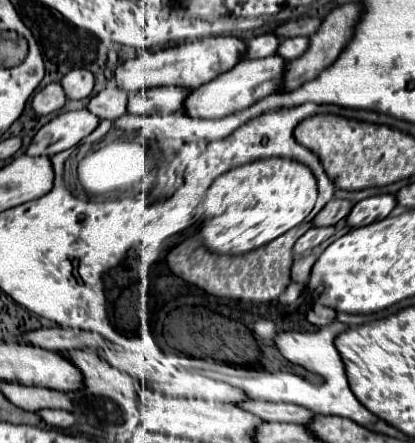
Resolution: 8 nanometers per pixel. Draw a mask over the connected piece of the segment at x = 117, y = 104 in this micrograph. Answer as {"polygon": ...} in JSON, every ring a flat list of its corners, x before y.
{"polygon":[[110,83,106,89,102,89,98,95,94,95,88,103,88,109,98,115,100,119,112,119,116,121,128,111,128,99,130,95,122,91,118,85]]}

